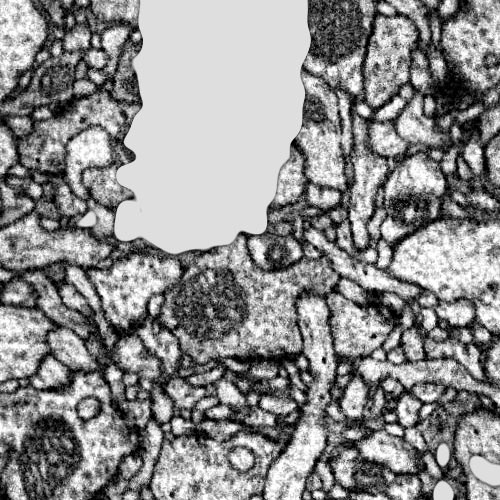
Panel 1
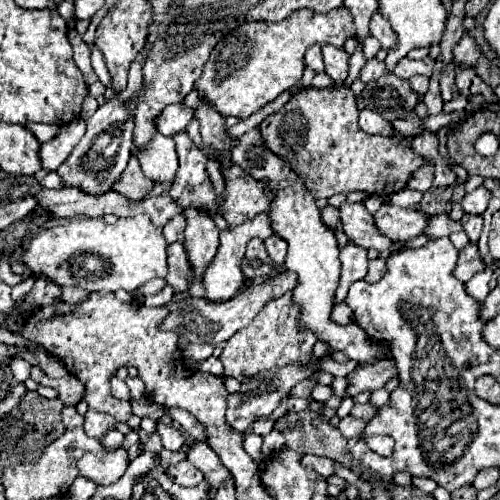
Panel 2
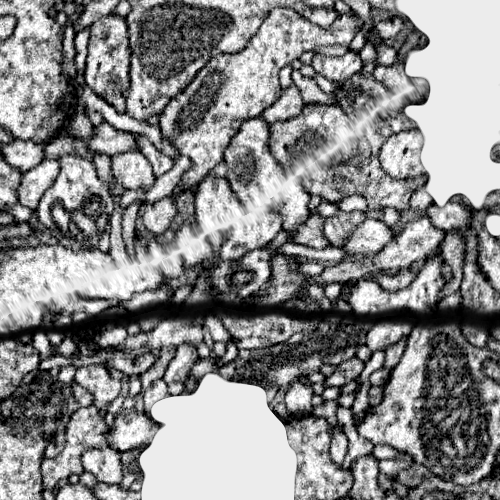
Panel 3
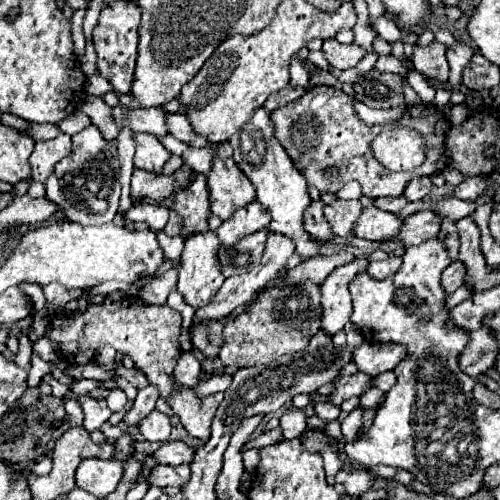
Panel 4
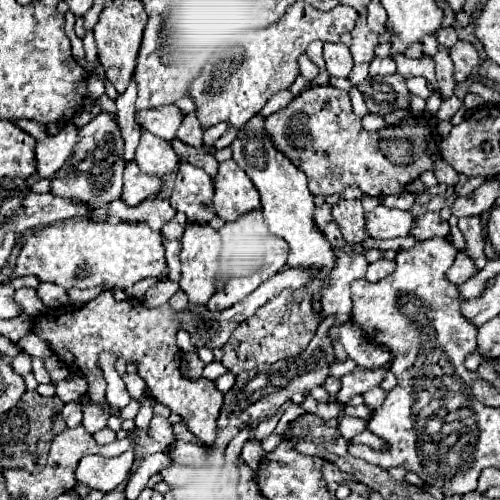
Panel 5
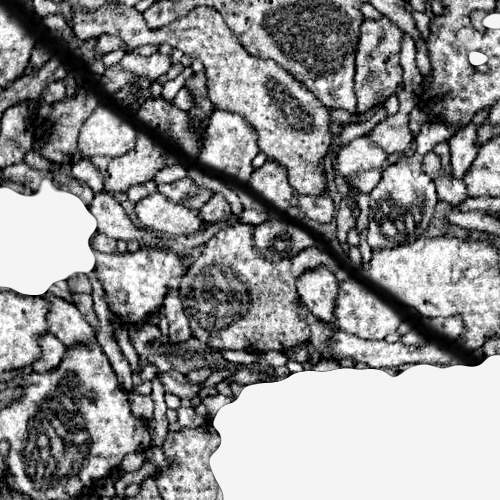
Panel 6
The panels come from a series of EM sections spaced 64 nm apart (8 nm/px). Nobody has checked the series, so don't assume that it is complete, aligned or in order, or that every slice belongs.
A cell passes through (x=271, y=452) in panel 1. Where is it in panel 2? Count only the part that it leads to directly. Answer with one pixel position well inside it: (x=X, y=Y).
(x=296, y=488)

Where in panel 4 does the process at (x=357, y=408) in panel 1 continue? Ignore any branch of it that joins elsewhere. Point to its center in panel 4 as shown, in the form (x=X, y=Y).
(x=156, y=428)

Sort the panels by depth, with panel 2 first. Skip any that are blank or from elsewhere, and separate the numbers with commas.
2, 5, 4, 3, 6, 1

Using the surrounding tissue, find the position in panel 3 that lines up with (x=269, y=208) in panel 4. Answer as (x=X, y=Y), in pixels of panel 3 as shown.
(x=274, y=224)

